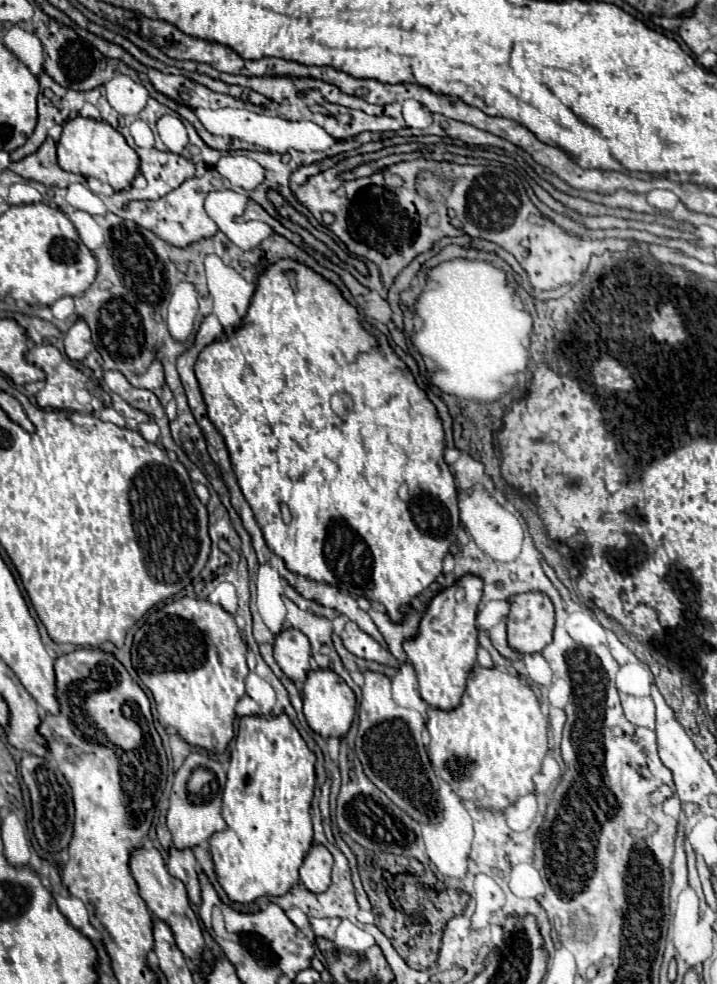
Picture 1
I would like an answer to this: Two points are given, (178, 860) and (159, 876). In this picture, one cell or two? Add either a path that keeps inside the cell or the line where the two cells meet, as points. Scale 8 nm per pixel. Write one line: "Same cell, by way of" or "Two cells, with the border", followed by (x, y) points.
Two cells, with the border (166, 864), (169, 873), (183, 882), (192, 904)

